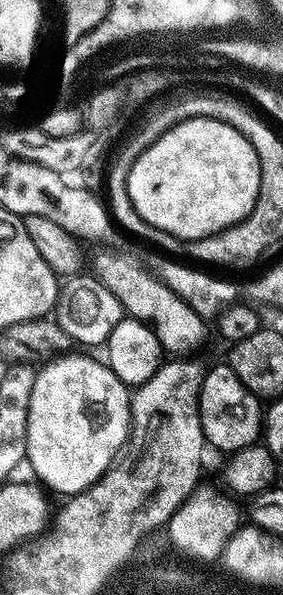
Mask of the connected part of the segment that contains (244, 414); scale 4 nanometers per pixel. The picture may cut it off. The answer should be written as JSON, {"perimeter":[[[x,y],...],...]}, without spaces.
{"perimeter":[[[230,364],[215,365],[203,375],[199,395],[200,421],[206,444],[220,449],[224,455],[239,453],[256,444],[265,429],[265,409],[255,396],[232,371]]]}

